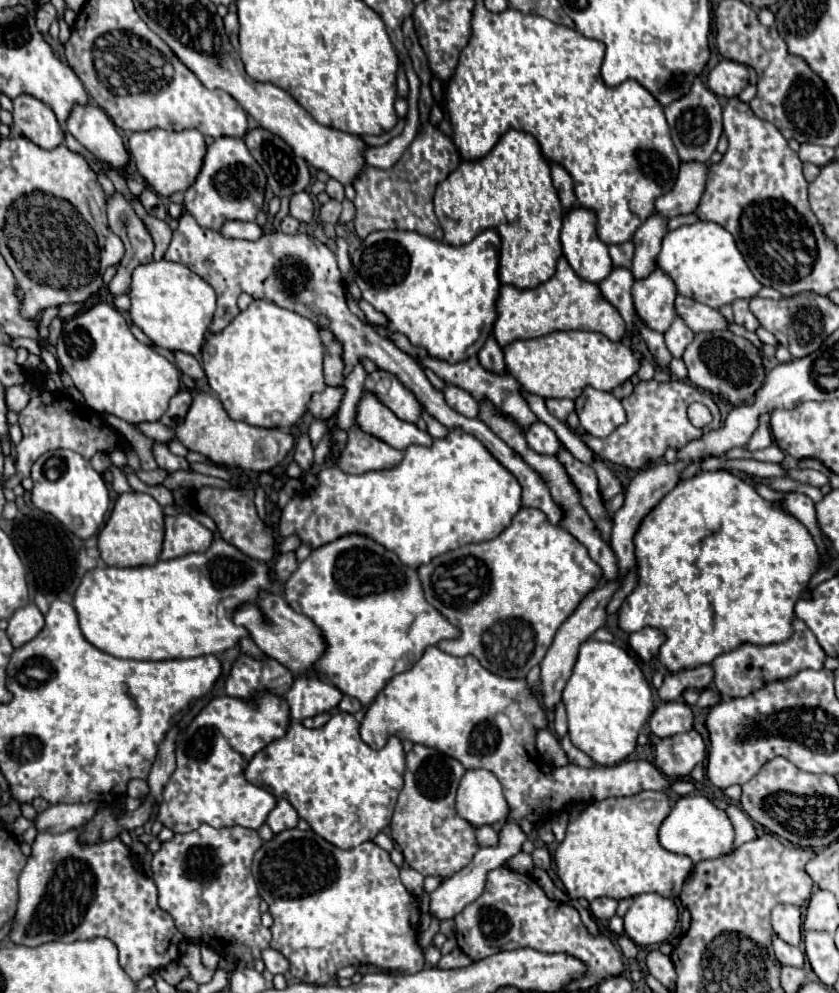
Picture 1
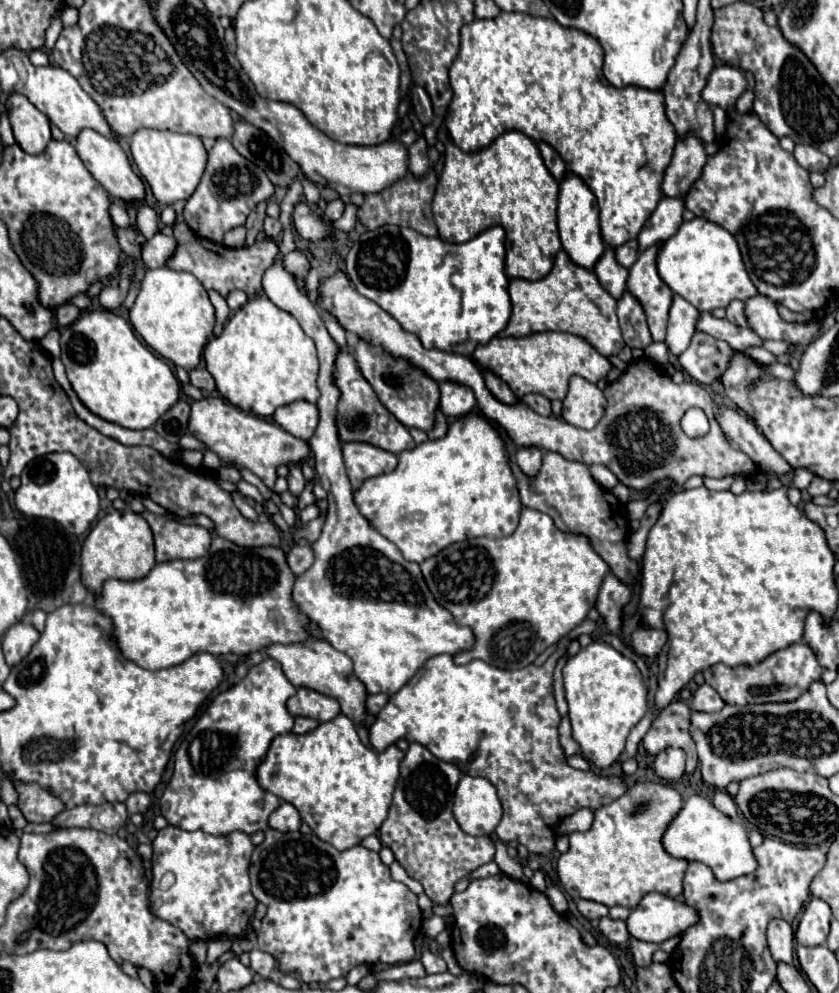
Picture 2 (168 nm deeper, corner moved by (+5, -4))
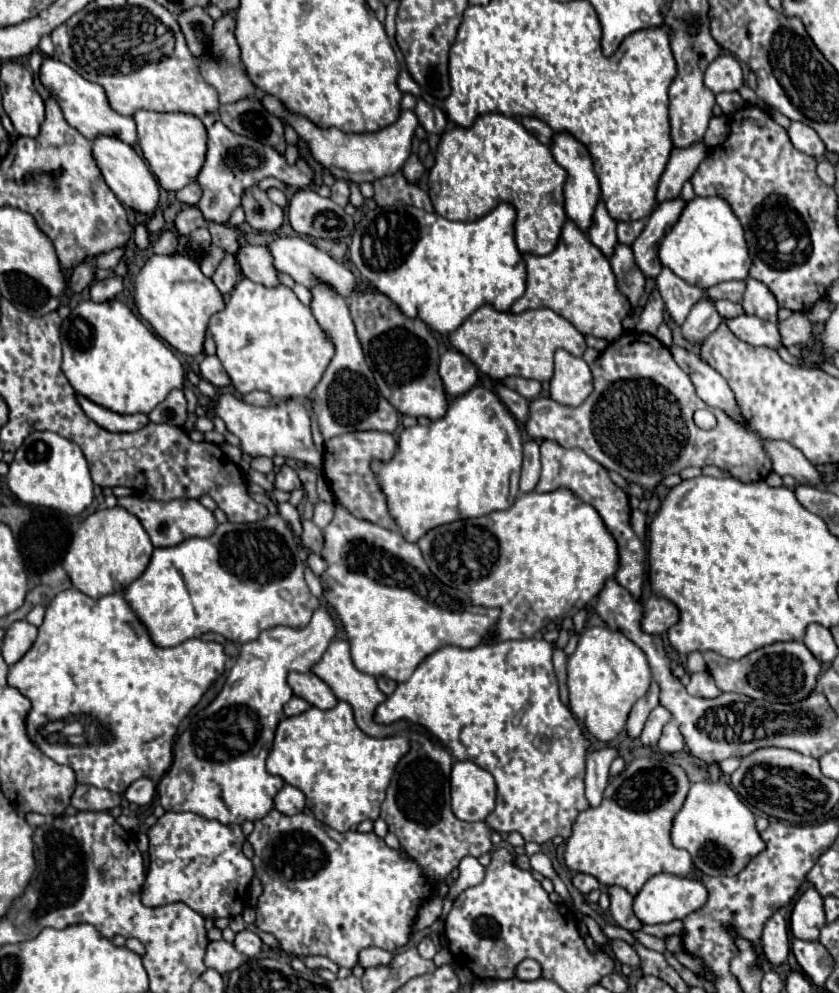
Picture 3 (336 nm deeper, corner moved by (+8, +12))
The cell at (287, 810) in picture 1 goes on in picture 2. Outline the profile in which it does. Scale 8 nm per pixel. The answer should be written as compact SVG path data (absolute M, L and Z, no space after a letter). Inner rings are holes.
M281 802L281 806L269 816L269 828L273 828L273 830L291 832L291 830L299 830L299 826L301 826L299 812L289 802Z

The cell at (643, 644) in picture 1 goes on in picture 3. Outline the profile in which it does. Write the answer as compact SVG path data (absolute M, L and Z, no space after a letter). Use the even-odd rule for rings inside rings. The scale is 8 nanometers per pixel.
M650 596L644 602L644 620L642 620L644 632L664 634L678 620L680 620L680 610L670 600L660 596Z

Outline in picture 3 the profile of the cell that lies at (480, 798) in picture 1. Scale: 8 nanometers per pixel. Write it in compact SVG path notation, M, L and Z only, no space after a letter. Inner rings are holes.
M454 762L452 780L452 812L464 822L482 822L496 802L496 782L490 772L474 762Z

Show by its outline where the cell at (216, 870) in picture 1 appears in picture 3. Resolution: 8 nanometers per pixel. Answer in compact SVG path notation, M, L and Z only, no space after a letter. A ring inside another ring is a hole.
M166 812L148 830L148 838L150 868L142 886L144 906L154 908L184 902L200 916L232 918L242 914L254 866L242 852L246 836L238 824L224 826L192 812ZM156 860L162 860L162 866L158 866Z

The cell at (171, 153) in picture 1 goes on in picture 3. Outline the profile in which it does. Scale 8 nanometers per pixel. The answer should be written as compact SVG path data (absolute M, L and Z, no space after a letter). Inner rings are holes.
M138 110L134 114L138 126L138 144L142 154L164 190L180 190L194 182L204 166L206 158L206 128L200 118L182 112L150 112Z

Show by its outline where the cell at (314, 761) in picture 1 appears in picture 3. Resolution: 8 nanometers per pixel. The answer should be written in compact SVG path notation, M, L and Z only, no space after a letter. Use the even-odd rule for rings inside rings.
M338 702L330 710L312 706L298 716L284 718L276 728L266 770L282 776L290 786L300 788L306 796L306 804L320 822L338 832L346 832L364 820L376 820L380 816L380 806L394 768L408 750L408 736L372 738L364 734L354 722L352 706Z

